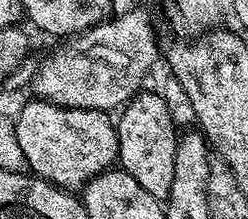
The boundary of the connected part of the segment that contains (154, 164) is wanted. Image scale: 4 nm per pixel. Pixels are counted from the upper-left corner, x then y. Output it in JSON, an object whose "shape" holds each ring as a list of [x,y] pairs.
{"shape":[[[138,92],[120,107],[115,118],[117,128],[117,162],[142,188],[147,188],[151,196],[168,199],[171,176],[175,168],[175,152],[179,128],[173,123],[167,104],[159,96]]]}

